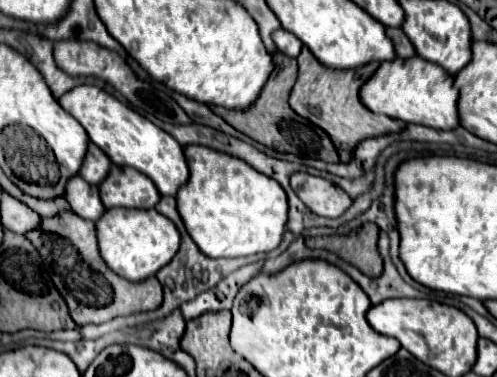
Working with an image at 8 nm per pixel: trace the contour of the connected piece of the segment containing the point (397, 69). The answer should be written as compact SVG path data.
M410 57L408 61L384 61L376 73L360 87L360 99L374 113L382 113L404 123L418 123L432 129L458 127L458 91L452 87L452 75L440 65L428 63L422 57Z

